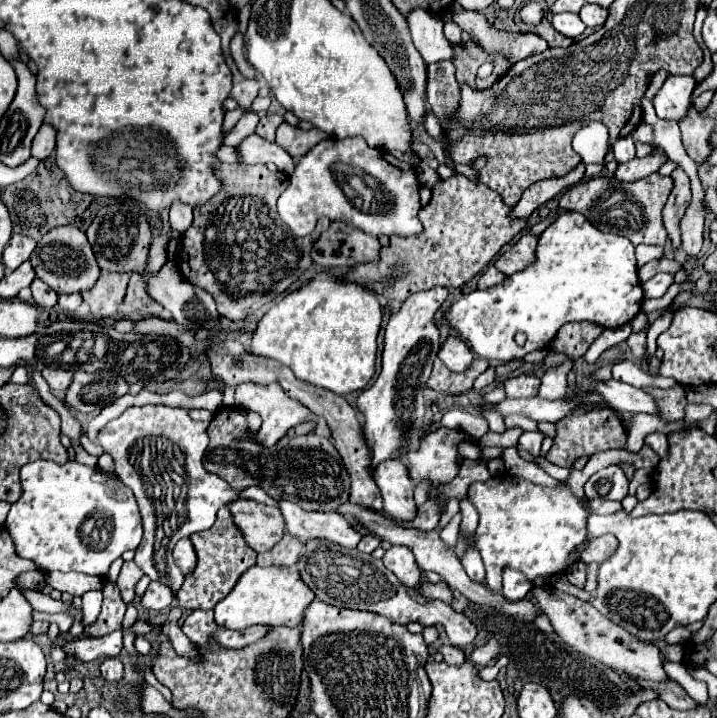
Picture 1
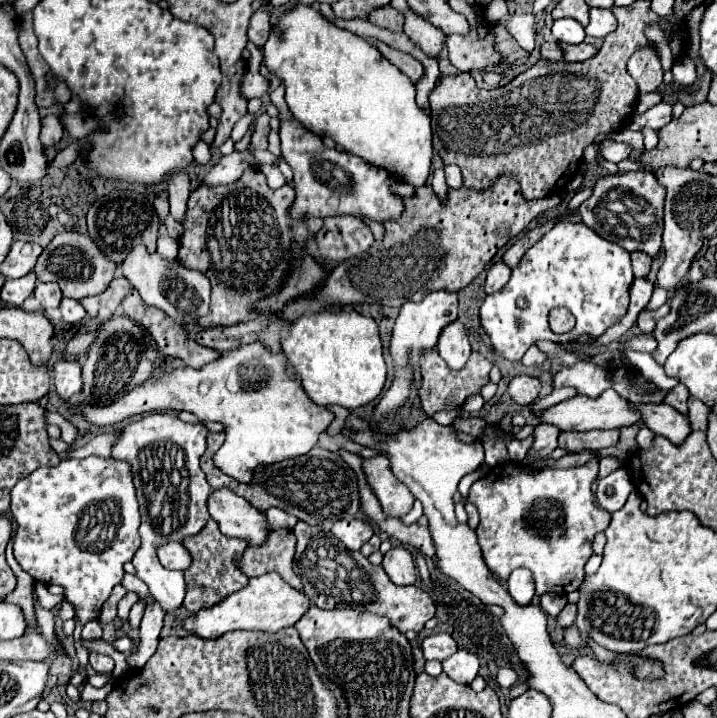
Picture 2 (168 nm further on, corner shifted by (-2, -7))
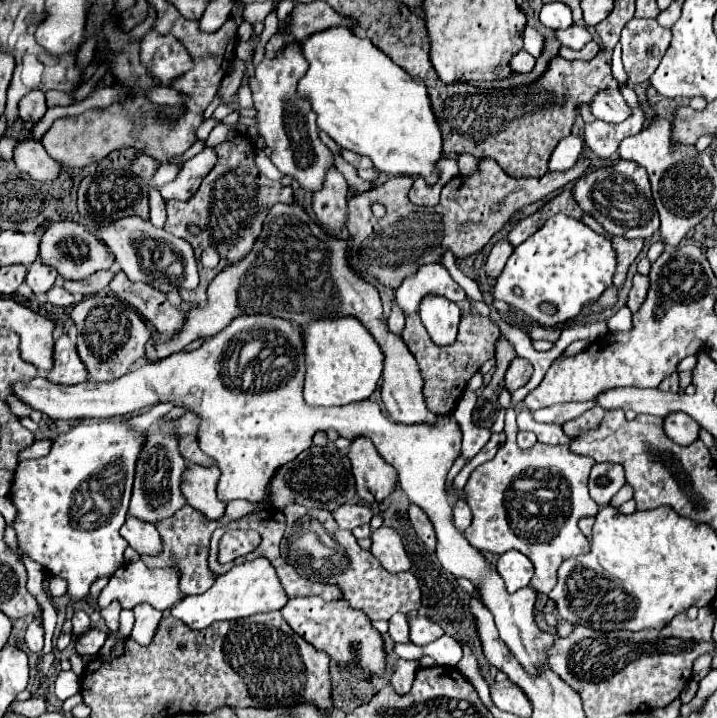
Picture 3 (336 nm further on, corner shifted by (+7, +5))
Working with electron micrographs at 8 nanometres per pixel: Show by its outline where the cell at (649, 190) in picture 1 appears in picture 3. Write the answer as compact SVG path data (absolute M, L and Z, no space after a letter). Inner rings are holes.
M620 160L616 166L606 166L584 174L574 184L574 198L580 204L580 208L588 216L598 220L612 236L650 238L660 228L658 212L654 208L654 200L650 192L648 174L642 166L634 162Z

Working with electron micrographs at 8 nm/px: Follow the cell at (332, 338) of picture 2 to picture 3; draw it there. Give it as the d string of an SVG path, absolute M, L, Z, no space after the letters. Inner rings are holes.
M356 318L316 320L304 326L306 382L304 400L312 406L346 406L372 396L384 368L378 342Z

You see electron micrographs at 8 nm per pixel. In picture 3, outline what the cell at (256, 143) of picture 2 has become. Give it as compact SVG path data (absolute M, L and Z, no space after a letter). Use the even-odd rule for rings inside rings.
M244 79L237 90L239 106L242 108L253 108L252 93L247 79Z

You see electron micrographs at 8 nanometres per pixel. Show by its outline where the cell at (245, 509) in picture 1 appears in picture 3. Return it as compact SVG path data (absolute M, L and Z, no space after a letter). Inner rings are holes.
M190 464L182 476L182 496L194 510L202 512L210 520L218 520L226 508L226 504L216 498L218 478L220 470L214 464L212 466Z

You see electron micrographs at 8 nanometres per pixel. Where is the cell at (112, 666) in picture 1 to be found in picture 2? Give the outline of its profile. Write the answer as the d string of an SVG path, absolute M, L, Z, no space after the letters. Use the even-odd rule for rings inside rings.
M97 652L89 654L89 664L99 674L111 674L113 668L115 668L115 662L109 656L103 656L103 654L97 654Z

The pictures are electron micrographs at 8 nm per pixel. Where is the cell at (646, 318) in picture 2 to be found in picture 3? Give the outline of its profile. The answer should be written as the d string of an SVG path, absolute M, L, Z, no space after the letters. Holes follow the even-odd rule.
M636 272L634 280L632 280L632 290L628 294L628 308L632 312L636 312L642 306L642 300L646 298L646 292L648 292L648 286L650 286L648 276L642 276Z

